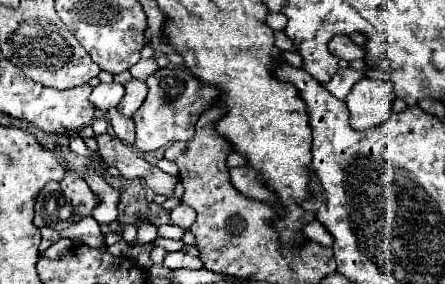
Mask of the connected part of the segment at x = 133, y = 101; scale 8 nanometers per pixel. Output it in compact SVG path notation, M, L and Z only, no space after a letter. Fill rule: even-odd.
M132 78L130 82L126 82L124 88L126 88L126 94L124 94L124 98L120 100L118 110L120 110L120 114L124 114L124 116L132 116L132 114L140 108L140 104L144 102L148 88L146 88L144 82L134 80L134 78Z

